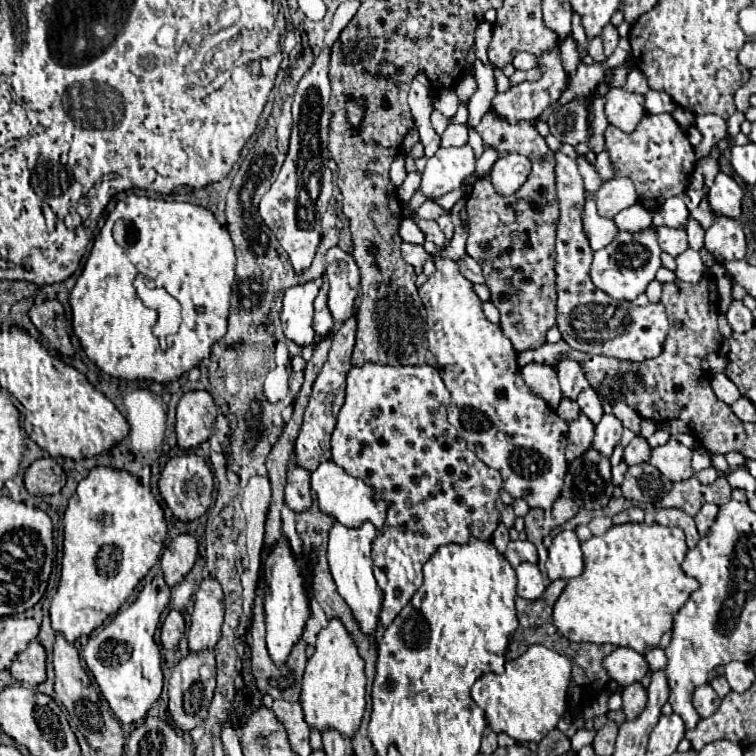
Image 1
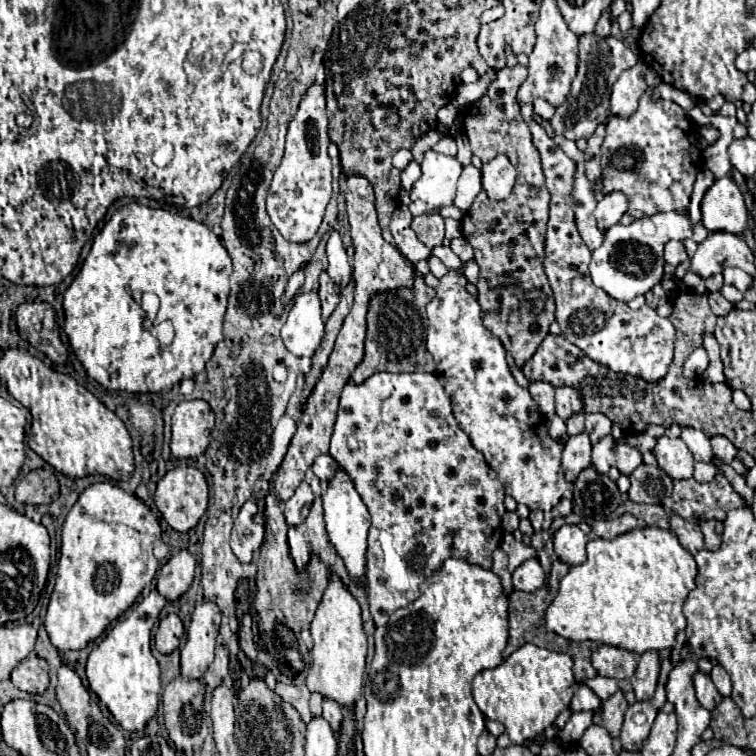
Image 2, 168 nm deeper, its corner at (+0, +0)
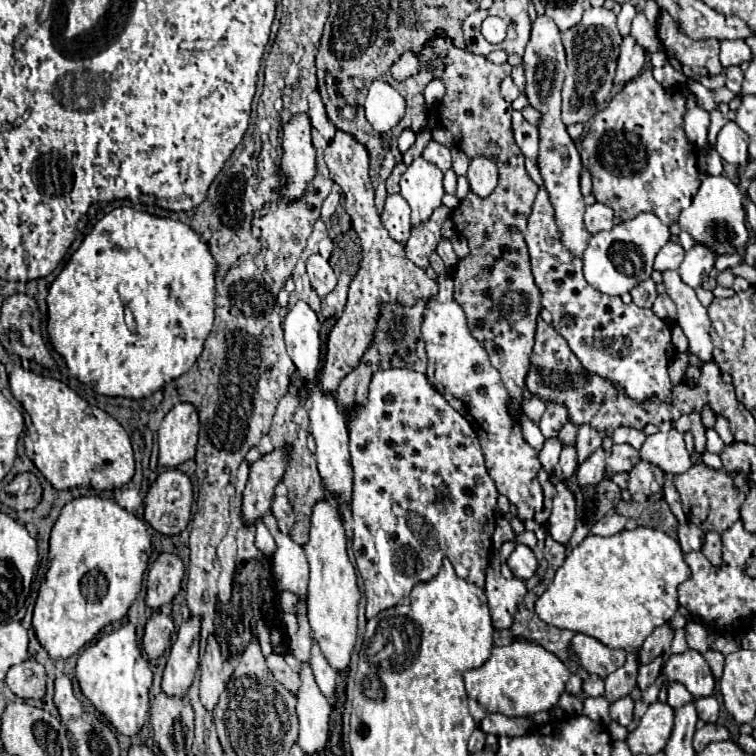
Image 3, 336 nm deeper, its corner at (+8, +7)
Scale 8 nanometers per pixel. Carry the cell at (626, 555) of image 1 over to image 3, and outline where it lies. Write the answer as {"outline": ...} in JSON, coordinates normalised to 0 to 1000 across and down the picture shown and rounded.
{"outline":[[[844,696],[841,701],[825,701],[802,712],[778,706],[757,730],[751,730],[722,783],[709,794],[709,812],[730,828],[783,841],[804,857],[844,860],[868,828],[876,828],[892,815],[897,804],[894,778],[910,765],[913,751],[905,743],[899,720],[873,701]]]}

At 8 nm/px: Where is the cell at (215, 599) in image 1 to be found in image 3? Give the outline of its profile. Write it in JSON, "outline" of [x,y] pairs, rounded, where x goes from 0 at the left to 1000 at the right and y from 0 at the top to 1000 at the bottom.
{"outline":[[[249,817],[238,831],[233,849],[228,852],[228,862],[222,868],[217,894],[214,894],[214,915],[222,921],[246,918],[257,892],[262,886],[262,857],[259,847],[265,841],[265,817]]]}

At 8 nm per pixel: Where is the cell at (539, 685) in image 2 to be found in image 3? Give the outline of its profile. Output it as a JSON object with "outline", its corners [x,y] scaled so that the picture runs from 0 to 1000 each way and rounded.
{"outline":[[[677,849],[672,854],[653,854],[640,881],[614,892],[616,915],[630,923],[643,942],[661,942],[667,947],[704,947],[728,939],[749,915],[754,886],[741,870],[712,852]]]}

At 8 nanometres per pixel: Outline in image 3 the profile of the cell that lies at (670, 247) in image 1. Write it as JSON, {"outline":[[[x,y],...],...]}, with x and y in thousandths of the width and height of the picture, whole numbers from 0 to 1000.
{"outline":[[[884,320],[865,344],[865,357],[870,360],[881,360],[881,357],[897,357],[899,347],[905,341],[905,328],[899,323],[889,323]]]}

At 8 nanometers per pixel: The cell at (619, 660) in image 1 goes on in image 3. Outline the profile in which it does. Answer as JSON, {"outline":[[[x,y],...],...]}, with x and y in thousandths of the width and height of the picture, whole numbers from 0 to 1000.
{"outline":[[[759,839],[754,857],[765,868],[767,881],[778,892],[791,892],[794,897],[802,897],[828,876],[828,860],[810,860],[775,839]]]}

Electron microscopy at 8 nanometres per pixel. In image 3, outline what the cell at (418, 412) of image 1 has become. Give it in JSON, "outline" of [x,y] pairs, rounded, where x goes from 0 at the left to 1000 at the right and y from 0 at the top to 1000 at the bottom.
{"outline":[[[519,487],[492,497],[487,534],[463,542],[460,569],[468,624],[463,664],[468,688],[466,728],[471,751],[481,767],[484,817],[489,820],[511,804],[540,796],[542,780],[556,770],[571,767],[587,738],[598,743],[608,765],[640,778],[659,648],[640,616],[635,585],[619,553],[603,545],[561,495],[540,487]]]}

